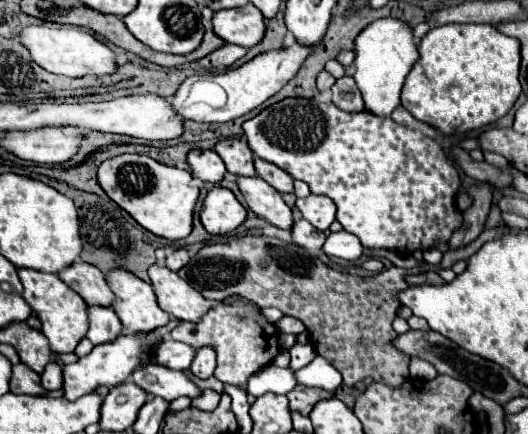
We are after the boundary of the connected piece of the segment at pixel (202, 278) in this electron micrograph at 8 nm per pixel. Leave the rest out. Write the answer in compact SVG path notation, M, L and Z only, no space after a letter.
M246 235L226 243L204 245L178 275L206 299L224 301L230 295L242 295L260 309L278 307L300 319L310 331L316 353L340 371L344 385L354 387L358 381L372 377L374 381L396 387L410 377L410 357L392 345L398 335L392 329L392 321L401 306L396 295L408 289L408 275L420 273L420 269L450 269L456 261L458 257L448 251L440 265L420 265L414 269L392 267L374 277L356 277L324 265L318 257L308 255L306 249L300 249L294 243Z

